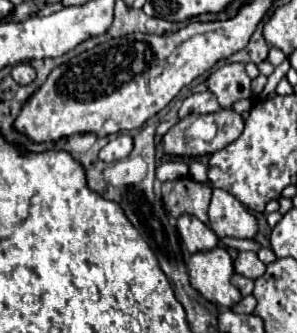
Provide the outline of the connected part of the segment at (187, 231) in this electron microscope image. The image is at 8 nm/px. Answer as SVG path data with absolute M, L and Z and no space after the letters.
M183 214L177 220L177 230L179 230L181 240L183 240L185 248L189 250L189 254L209 252L219 246L217 234L211 228L207 228L203 222L199 222L195 216Z

